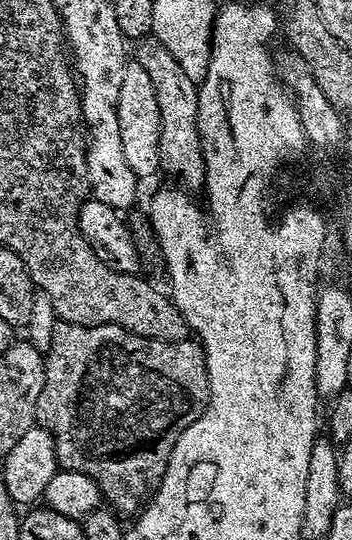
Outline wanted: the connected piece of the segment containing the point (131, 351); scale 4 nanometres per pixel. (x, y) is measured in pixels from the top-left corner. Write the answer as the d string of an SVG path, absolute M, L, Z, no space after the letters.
M58 319L55 323L55 331L51 331L51 347L48 353L44 354L44 359L45 382L43 383L43 391L39 391L39 403L35 403L35 421L40 428L46 429L51 435L51 439L55 443L58 466L67 471L79 471L90 477L99 487L104 504L114 514L140 514L161 485L163 475L167 471L167 463L171 459L171 451L175 447L179 435L183 435L183 431L187 431L187 427L191 427L191 423L195 423L195 419L199 419L199 415L203 415L203 411L209 402L209 380L207 379L205 350L196 340L192 341L192 339L152 341L146 337L135 335L118 325L80 325L79 323L67 323Z

